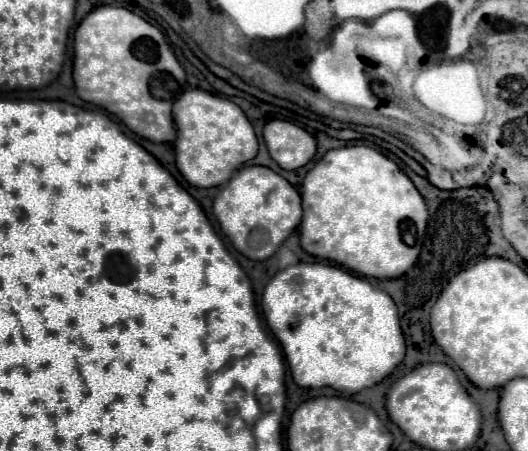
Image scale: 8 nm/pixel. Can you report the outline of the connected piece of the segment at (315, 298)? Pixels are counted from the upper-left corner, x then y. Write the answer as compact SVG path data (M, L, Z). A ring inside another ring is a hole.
M298 263L276 273L264 289L262 311L268 327L280 341L290 373L300 387L332 387L344 395L354 395L388 377L402 363L406 353L400 317L392 297L374 287L366 277L358 277L336 265Z

